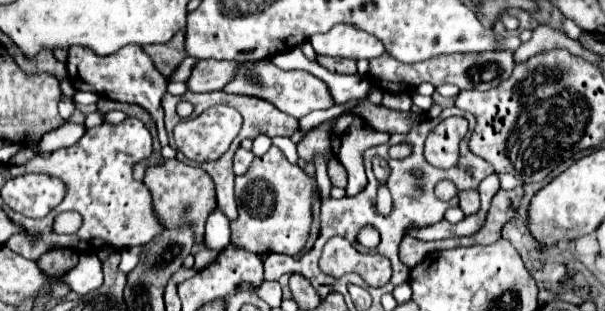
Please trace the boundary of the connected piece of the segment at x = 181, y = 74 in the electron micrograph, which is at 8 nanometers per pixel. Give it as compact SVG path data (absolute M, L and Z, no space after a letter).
M188 56L188 58L184 58L184 62L176 68L176 72L170 76L174 82L184 82L186 78L190 78L190 70L194 68L194 62L198 62L198 58L192 58L192 56Z

